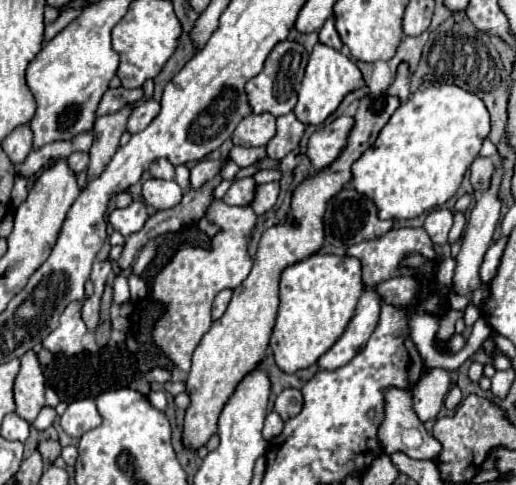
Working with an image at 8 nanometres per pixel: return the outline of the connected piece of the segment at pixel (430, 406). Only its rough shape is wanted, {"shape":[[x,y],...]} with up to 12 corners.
{"shape":[[427,368],[413,388],[421,422],[437,416],[451,388],[445,368]]}

